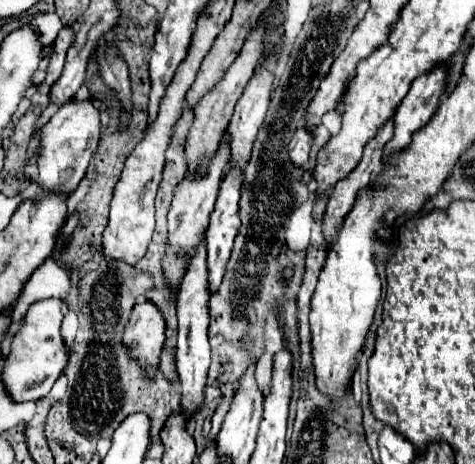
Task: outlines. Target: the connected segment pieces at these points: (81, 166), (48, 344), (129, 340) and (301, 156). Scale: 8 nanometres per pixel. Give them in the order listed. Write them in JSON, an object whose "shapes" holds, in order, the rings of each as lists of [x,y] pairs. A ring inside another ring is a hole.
{"shapes":[[[[71,99],[65,103],[51,121],[43,127],[41,133],[41,157],[39,157],[39,177],[35,179],[43,189],[47,191],[65,191],[71,193],[77,189],[79,181],[83,179],[87,165],[97,149],[99,137],[101,137],[101,107],[95,105],[95,101],[83,99]]],[[[53,297],[33,303],[25,315],[25,325],[13,335],[11,353],[7,355],[5,367],[1,371],[1,379],[9,395],[17,403],[29,399],[43,399],[69,363],[71,351],[67,349],[61,337],[61,321],[65,317],[61,313],[61,303],[63,303],[61,299],[53,299]]],[[[145,299],[133,307],[131,321],[125,331],[125,345],[131,347],[131,353],[141,361],[143,367],[147,367],[149,375],[153,375],[153,369],[159,365],[165,331],[165,317],[153,301]]],[[[299,127],[289,143],[289,157],[295,165],[305,165],[309,159],[309,151],[315,135],[307,127]]]]}

